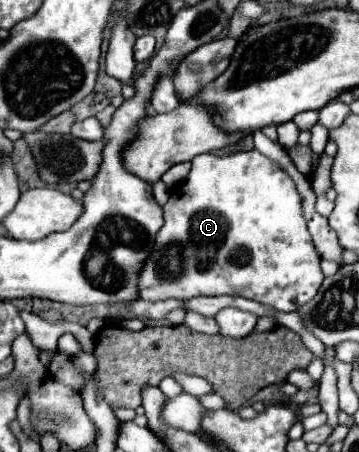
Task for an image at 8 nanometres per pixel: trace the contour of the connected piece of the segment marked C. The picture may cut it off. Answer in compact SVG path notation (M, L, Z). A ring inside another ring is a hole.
M258 150L230 156L194 156L184 184L170 192L164 204L164 226L156 234L156 250L138 274L140 300L190 300L199 296L242 296L280 312L294 312L312 300L324 280L320 254L314 248L302 214L302 196L278 162Z

